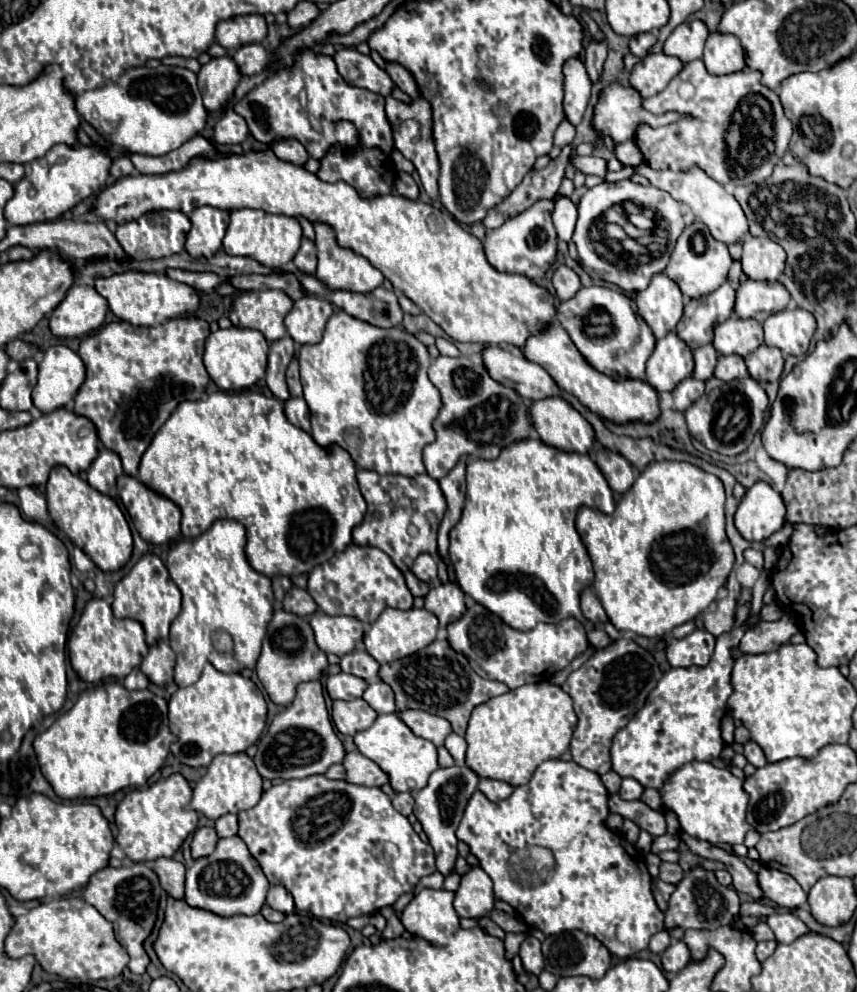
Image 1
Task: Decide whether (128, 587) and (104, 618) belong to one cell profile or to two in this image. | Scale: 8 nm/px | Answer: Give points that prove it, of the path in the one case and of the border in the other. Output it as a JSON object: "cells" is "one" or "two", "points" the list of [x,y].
{"cells":"two","points":[[111,602],[114,615],[117,618],[132,618],[142,623],[145,631],[145,640],[149,646]]}

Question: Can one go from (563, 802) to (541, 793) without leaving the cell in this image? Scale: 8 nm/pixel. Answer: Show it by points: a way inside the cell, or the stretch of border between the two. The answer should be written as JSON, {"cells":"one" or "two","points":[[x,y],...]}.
{"cells":"one","points":[[555,794]]}

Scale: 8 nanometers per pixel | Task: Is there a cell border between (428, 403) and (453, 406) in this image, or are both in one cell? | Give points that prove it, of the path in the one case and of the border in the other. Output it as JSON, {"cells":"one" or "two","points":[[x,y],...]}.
{"cells":"two","points":[[435,432],[434,421],[438,417],[439,408],[442,408],[443,401],[438,388],[430,381],[429,376]]}

